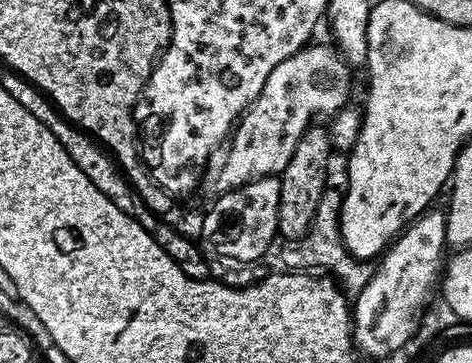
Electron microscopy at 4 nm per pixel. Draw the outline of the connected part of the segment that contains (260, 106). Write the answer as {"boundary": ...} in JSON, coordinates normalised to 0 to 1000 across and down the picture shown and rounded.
{"boundary":[[[655,121],[623,154],[597,165],[597,176],[572,198],[551,262],[500,339],[472,416],[475,449],[449,482],[439,482],[441,523],[449,540],[500,523],[542,490],[591,485],[606,452],[614,452],[614,430],[623,430],[631,386],[663,344],[667,325],[661,322],[667,314],[712,317],[733,289],[729,245],[746,215],[737,190],[739,174],[703,121]]]}

